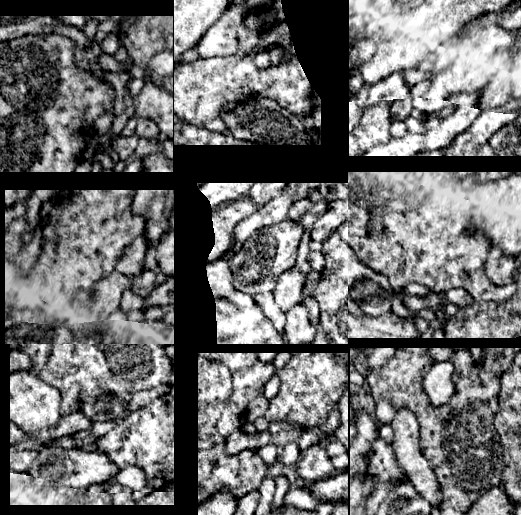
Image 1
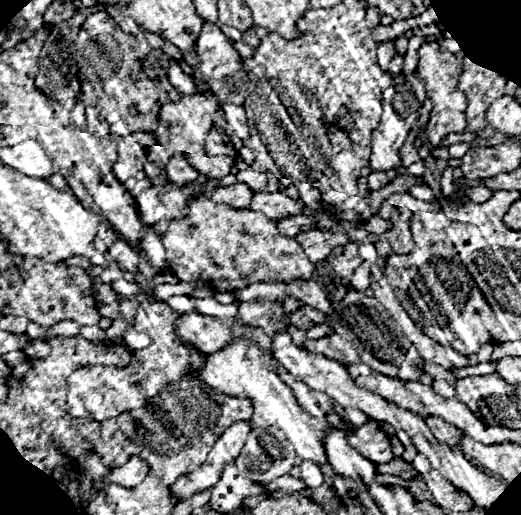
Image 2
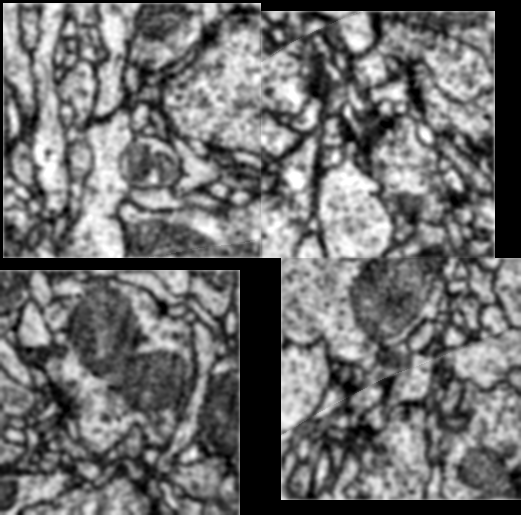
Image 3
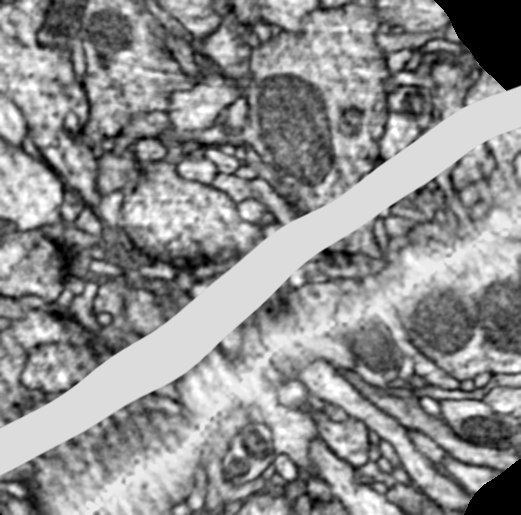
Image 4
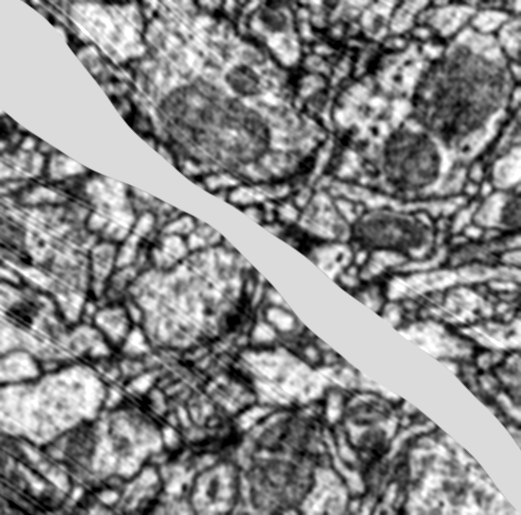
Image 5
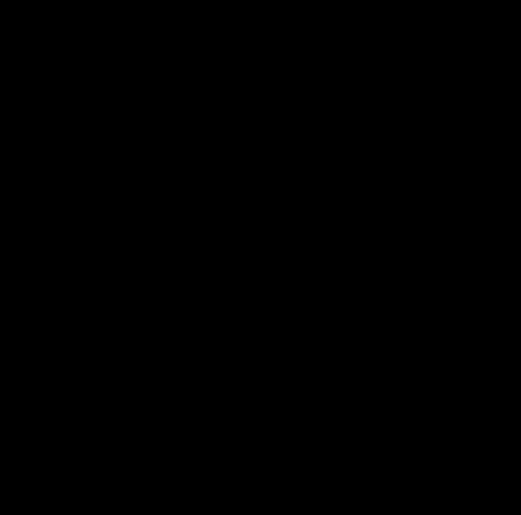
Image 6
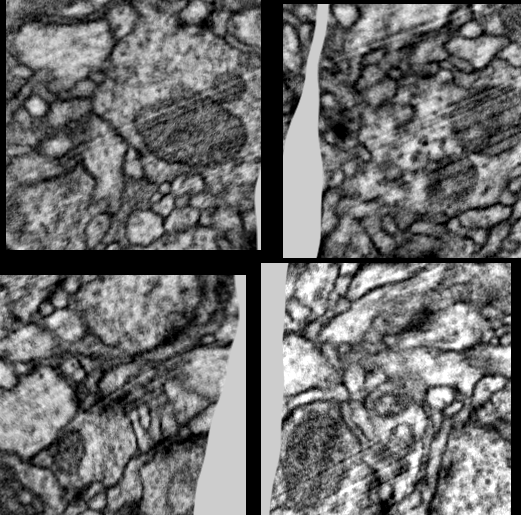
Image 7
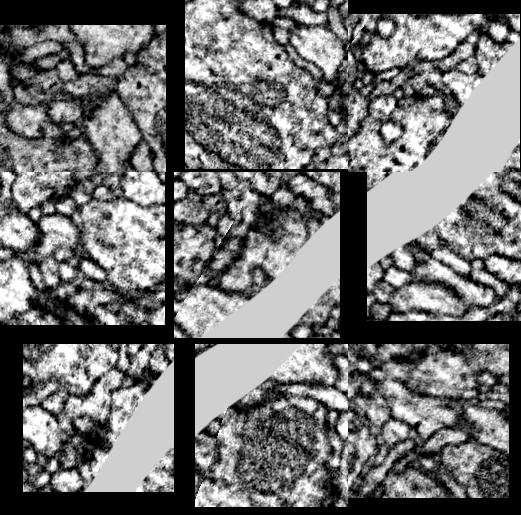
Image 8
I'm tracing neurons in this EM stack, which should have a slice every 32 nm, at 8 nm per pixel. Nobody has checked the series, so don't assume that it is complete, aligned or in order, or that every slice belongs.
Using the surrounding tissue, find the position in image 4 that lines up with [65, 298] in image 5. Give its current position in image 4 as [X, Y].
[99, 118]

